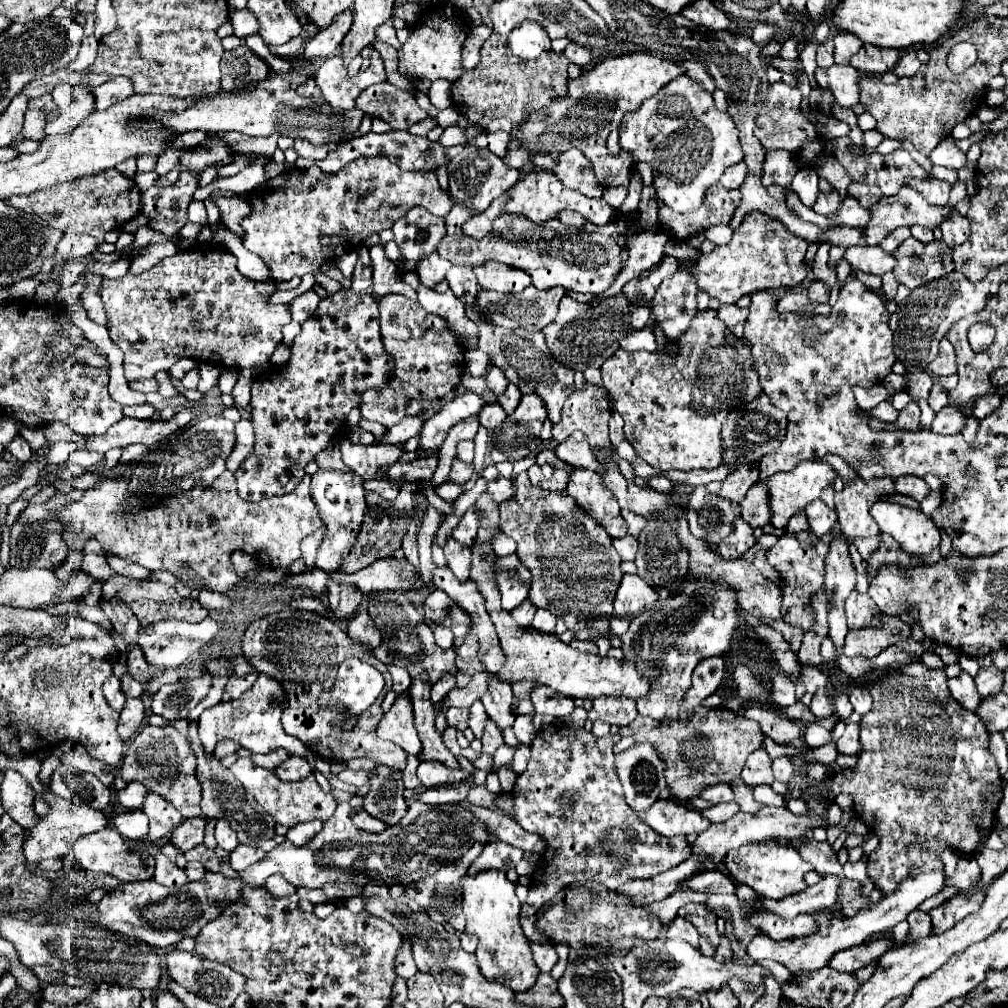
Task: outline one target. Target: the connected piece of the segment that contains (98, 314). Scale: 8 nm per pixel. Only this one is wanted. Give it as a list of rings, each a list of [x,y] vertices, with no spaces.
[[[83,291],[81,293],[81,305],[85,307],[85,311],[87,311],[87,315],[91,317],[91,320],[97,323],[103,323],[108,331],[108,322],[104,315],[104,304],[99,293]]]

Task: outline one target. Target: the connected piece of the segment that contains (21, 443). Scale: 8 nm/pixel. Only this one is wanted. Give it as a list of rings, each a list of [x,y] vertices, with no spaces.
[[[17,435],[17,437],[7,445],[7,449],[11,451],[11,455],[13,455],[21,465],[29,463],[29,461],[31,461],[31,457],[33,457],[33,453],[31,453],[31,449],[29,449],[27,441],[25,441],[21,435]]]

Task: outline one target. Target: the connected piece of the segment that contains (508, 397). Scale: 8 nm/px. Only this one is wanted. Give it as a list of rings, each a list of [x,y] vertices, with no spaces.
[[[509,385],[507,391],[497,397],[497,401],[503,405],[503,409],[505,409],[507,413],[513,413],[513,411],[517,409],[519,401],[521,401],[521,391],[517,389],[517,385]]]

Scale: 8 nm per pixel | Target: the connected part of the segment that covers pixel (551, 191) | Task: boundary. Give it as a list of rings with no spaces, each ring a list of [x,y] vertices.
[[[531,171],[527,173],[523,179],[519,179],[507,193],[503,193],[501,197],[497,197],[489,209],[485,213],[473,215],[465,225],[463,225],[463,233],[473,237],[475,241],[483,239],[485,235],[493,233],[493,223],[497,217],[501,215],[527,215],[531,221],[535,223],[545,223],[549,219],[557,219],[559,211],[563,209],[571,209],[581,213],[585,219],[589,219],[593,225],[605,225],[615,217],[615,209],[611,205],[607,205],[603,199],[589,199],[585,195],[581,195],[579,191],[567,189],[553,173],[549,171]]]

